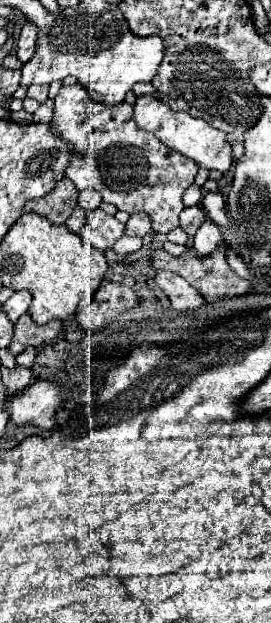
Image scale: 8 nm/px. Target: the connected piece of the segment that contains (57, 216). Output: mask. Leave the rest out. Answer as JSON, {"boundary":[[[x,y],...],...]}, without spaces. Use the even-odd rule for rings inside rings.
{"boundary":[[[63,178],[53,192],[49,192],[45,198],[27,202],[25,210],[35,212],[39,216],[49,218],[53,224],[65,224],[65,220],[71,216],[71,212],[77,206],[77,194],[79,190],[69,178]]]}

